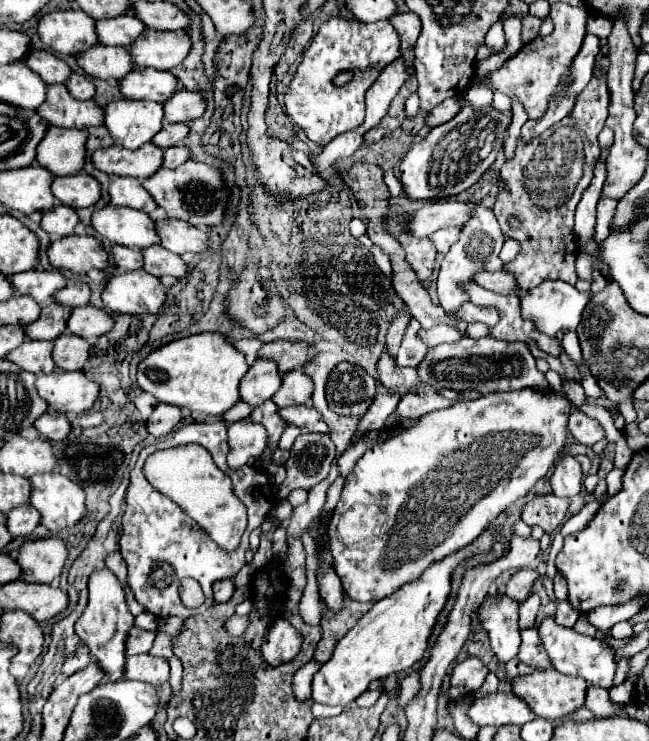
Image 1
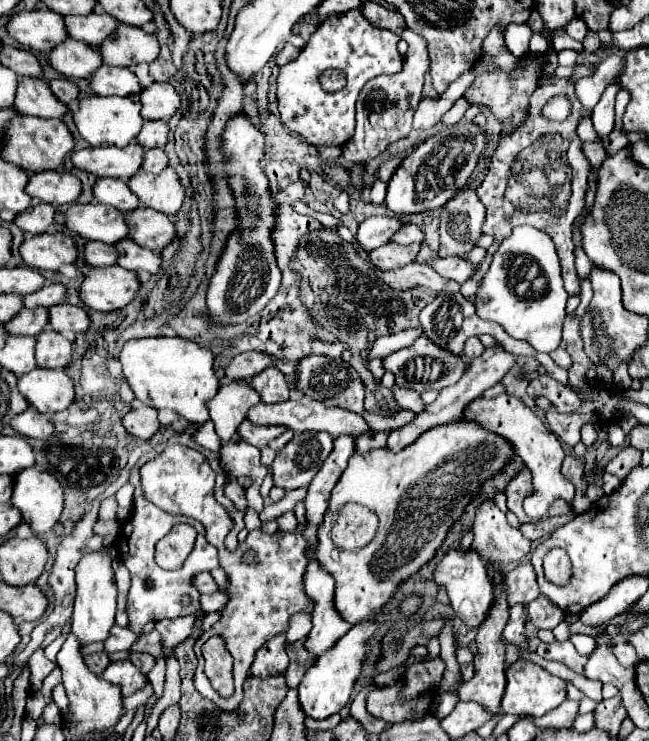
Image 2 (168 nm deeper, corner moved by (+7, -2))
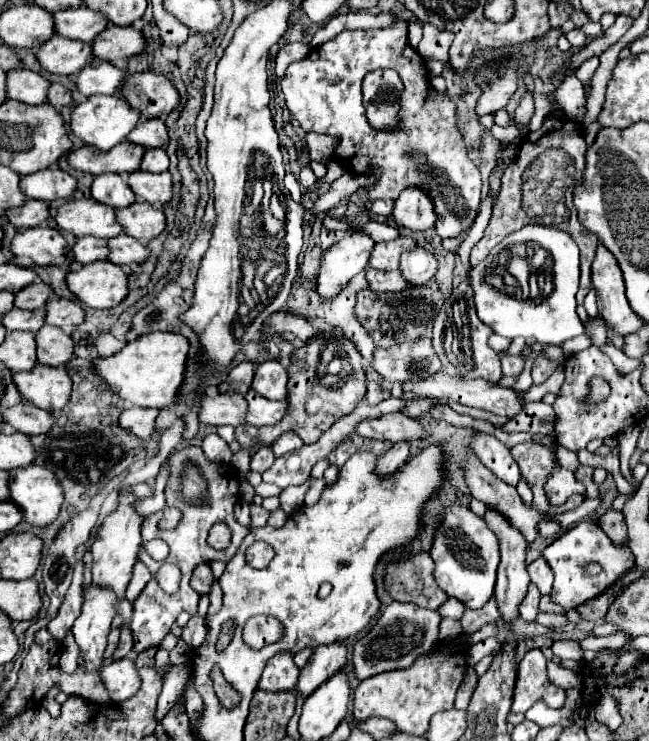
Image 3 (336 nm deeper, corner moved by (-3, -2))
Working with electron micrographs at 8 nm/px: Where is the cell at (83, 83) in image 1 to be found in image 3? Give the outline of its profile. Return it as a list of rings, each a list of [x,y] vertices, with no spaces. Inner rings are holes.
[[[54,83],[54,85],[50,87],[50,91],[48,91],[48,101],[50,101],[50,105],[54,105],[54,107],[72,105],[72,93],[70,93],[64,85]]]

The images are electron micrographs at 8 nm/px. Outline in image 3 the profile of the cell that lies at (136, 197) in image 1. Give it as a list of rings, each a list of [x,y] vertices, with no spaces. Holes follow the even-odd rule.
[[[98,175],[92,183],[92,197],[96,201],[102,201],[102,203],[108,203],[116,209],[124,209],[128,207],[130,203],[136,201],[136,195],[134,191],[130,189],[130,185],[126,183],[124,177],[120,175]]]

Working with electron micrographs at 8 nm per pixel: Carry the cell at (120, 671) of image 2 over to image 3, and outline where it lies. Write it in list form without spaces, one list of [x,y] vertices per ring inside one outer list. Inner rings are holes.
[[[122,657],[120,661],[104,665],[100,677],[114,703],[130,699],[140,689],[140,675],[130,657]]]

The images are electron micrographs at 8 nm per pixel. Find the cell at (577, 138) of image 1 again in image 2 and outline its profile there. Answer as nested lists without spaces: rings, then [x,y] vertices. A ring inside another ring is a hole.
[[[544,77],[544,85],[538,87],[534,93],[532,93],[532,99],[530,99],[530,109],[532,113],[528,115],[526,123],[516,131],[512,133],[510,137],[502,137],[500,139],[500,145],[496,149],[496,153],[492,155],[492,161],[490,161],[490,169],[486,173],[486,177],[476,185],[476,195],[480,197],[480,201],[484,203],[486,207],[486,221],[484,221],[484,233],[490,233],[494,237],[494,243],[486,250],[486,258],[482,263],[477,265],[477,271],[466,282],[461,284],[460,293],[466,298],[476,294],[480,281],[488,271],[488,267],[492,261],[492,255],[498,249],[500,241],[504,237],[510,235],[512,227],[514,225],[532,225],[544,233],[548,233],[554,243],[556,243],[556,249],[558,249],[558,255],[560,255],[560,265],[562,265],[562,277],[564,277],[564,283],[566,283],[566,291],[568,295],[578,295],[580,293],[580,279],[576,275],[576,269],[574,269],[574,241],[572,241],[572,223],[574,219],[582,213],[584,209],[584,197],[586,197],[586,189],[588,189],[588,173],[590,173],[590,161],[582,155],[580,151],[580,137],[576,133],[576,125],[578,125],[578,119],[580,115],[588,115],[586,109],[582,109],[580,101],[576,99],[574,95],[574,83],[570,83],[568,79],[560,79],[556,83],[548,83],[548,79]],[[554,95],[566,95],[572,103],[572,111],[570,115],[560,121],[560,123],[546,123],[546,117],[540,113],[542,107],[546,105],[548,99],[552,99]]]

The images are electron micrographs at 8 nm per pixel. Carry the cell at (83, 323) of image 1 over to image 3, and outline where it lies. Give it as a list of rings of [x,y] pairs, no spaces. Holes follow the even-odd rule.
[[[52,297],[48,303],[48,313],[46,313],[46,323],[60,327],[62,331],[66,331],[67,335],[71,335],[73,328],[80,325],[84,321],[86,313],[82,309],[80,303],[70,301],[70,299],[60,299],[60,297]]]

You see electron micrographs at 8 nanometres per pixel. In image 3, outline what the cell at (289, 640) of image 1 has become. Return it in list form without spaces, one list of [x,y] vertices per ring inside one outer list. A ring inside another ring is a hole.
[[[276,653],[264,667],[258,687],[266,691],[294,691],[300,669],[294,663],[294,653]]]

